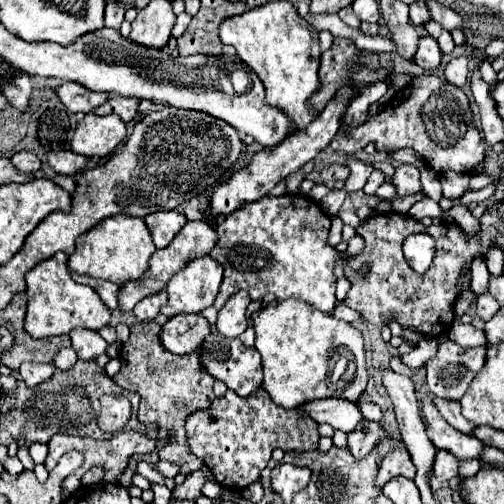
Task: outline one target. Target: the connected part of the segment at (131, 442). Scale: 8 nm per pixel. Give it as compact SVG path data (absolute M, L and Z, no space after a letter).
M120 431L120 433L112 435L110 439L92 439L92 437L74 437L74 435L56 433L56 435L50 439L48 447L50 447L50 451L48 451L48 457L46 457L46 463L44 463L48 471L54 469L54 465L58 463L58 459L60 459L66 451L78 449L78 451L84 453L84 457L86 457L84 465L64 481L64 489L72 489L72 491L74 491L74 489L80 487L80 477L82 477L86 471L90 471L92 467L102 467L102 469L104 469L104 479L102 479L104 483L118 483L120 475L122 475L124 469L126 469L126 461L134 454L147 454L152 452L156 447L156 441L136 431Z

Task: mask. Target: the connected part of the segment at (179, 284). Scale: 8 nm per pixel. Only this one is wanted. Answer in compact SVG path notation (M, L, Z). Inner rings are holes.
M210 255L190 261L172 281L168 281L168 303L160 311L166 317L180 313L200 313L214 303L222 283L222 265Z

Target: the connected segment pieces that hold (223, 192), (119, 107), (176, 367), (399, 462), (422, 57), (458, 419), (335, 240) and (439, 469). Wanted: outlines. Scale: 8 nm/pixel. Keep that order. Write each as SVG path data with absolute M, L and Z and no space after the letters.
M336 97L336 101L332 101L332 105L326 105L326 109L320 113L320 117L316 117L316 121L312 121L312 125L308 125L308 129L304 133L300 133L300 131L292 133L292 137L288 137L288 141L284 141L284 145L280 145L280 149L258 151L246 169L236 171L228 183L222 183L212 191L210 215L214 215L214 217L230 215L232 211L236 211L240 207L242 201L258 201L258 199L266 197L268 191L278 181L284 181L290 173L296 173L304 163L312 161L322 149L326 149L330 145L330 141L338 133L340 113L344 113L344 105L348 105L348 97Z
M110 97L104 105L96 107L94 113L96 115L108 115L108 113L114 113L118 115L124 123L132 121L136 117L136 105L138 105L138 99L134 97Z
M156 321L148 323L136 323L130 327L130 339L120 349L120 363L122 369L112 377L122 389L136 391L140 399L138 419L148 425L160 425L166 427L170 433L168 445L160 451L160 459L176 463L180 467L182 475L190 475L192 471L202 467L202 461L192 457L188 453L186 445L186 433L184 433L184 421L186 417L196 409L206 409L214 399L214 377L200 365L200 355L172 355L168 349L164 349L160 341L160 329L162 325Z
M392 439L392 449L382 459L376 485L382 487L386 481L390 481L392 477L398 477L398 475L414 479L414 473L416 473L416 467L414 467L414 463L412 463L412 459L410 459L404 443L400 439Z
M430 35L420 37L420 43L418 43L418 49L414 55L414 63L420 65L422 69L430 71L430 69L436 69L440 65L440 61L442 61L442 51L436 45L436 39Z
M434 397L434 405L436 405L436 409L440 411L440 415L442 415L452 427L456 427L456 429L462 431L462 433L472 433L474 425L472 425L472 421L468 421L468 419L462 415L462 409L460 409L460 403L458 403L458 401Z
M334 215L331 218L330 245L338 245L342 241L342 227L344 227L344 221L338 215Z
M438 449L436 453L436 461L434 461L434 475L438 481L450 481L454 477L460 475L458 471L460 461L446 449Z

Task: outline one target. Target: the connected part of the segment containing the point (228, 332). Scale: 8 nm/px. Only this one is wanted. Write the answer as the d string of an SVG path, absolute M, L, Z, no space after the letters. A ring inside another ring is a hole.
M244 291L234 293L226 305L218 311L218 321L216 321L216 329L218 333L222 333L224 337L238 337L240 333L244 333L244 329L248 327L246 321L246 307L250 305L250 297Z

